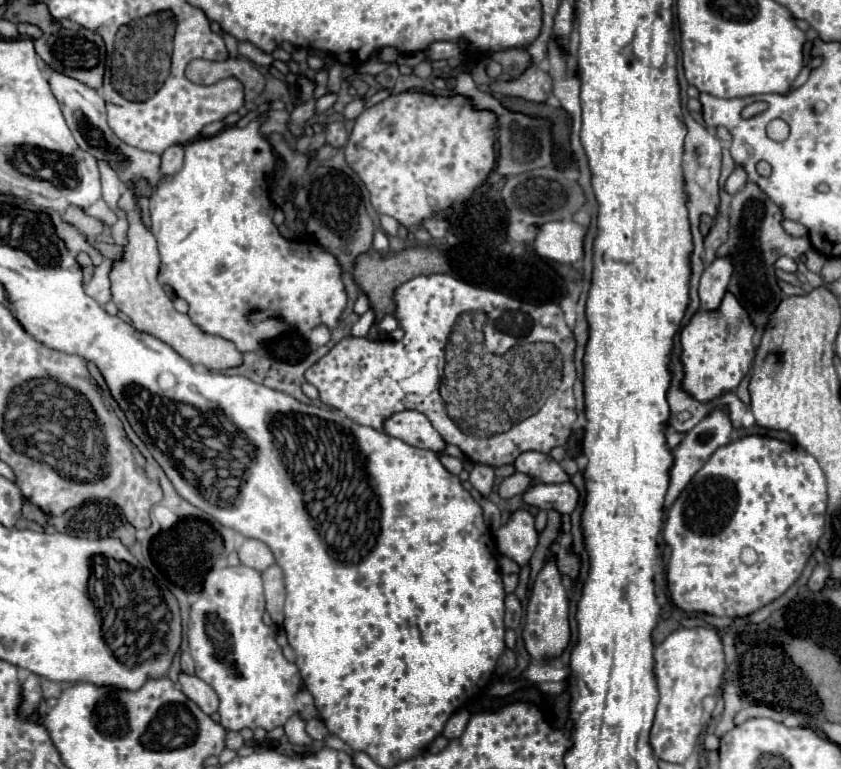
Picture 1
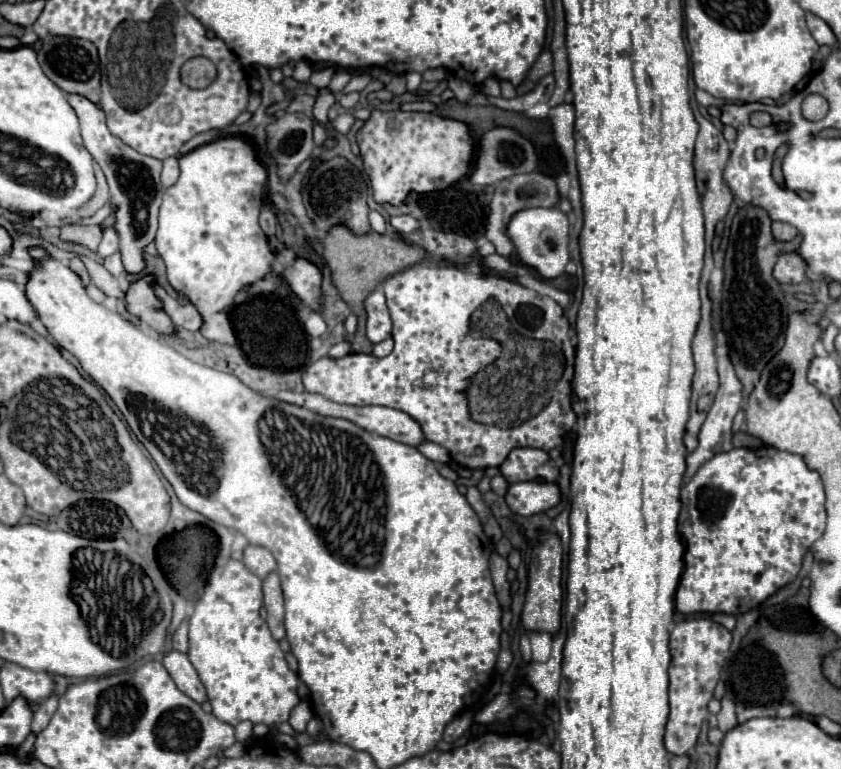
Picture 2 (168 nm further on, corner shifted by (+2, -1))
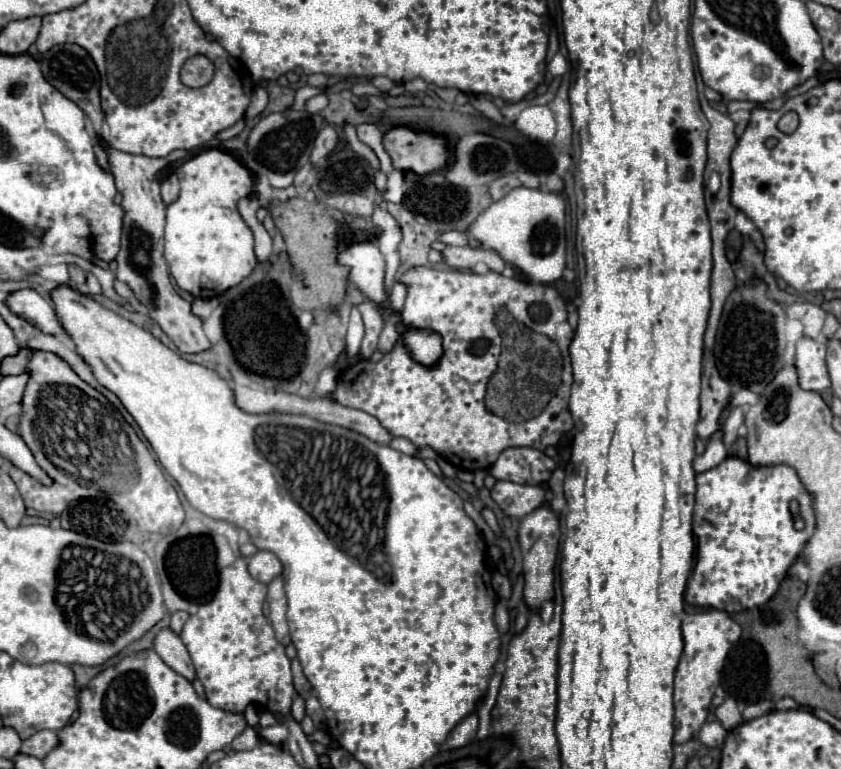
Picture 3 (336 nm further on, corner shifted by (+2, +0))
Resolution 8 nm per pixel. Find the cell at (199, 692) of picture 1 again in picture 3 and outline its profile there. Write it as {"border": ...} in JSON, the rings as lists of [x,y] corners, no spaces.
{"border":[[[169,627],[161,629],[157,635],[155,635],[155,651],[157,655],[173,669],[177,671],[179,675],[187,677],[189,681],[195,679],[195,669],[193,669],[193,663],[191,663],[191,657],[181,641],[181,637],[177,633],[173,633]]]}

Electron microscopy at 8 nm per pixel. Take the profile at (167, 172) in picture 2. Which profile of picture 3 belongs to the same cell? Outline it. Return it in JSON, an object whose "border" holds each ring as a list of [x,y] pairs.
{"border":[[[171,171],[165,181],[161,181],[161,199],[165,205],[173,203],[179,197],[179,181],[177,175]]]}

